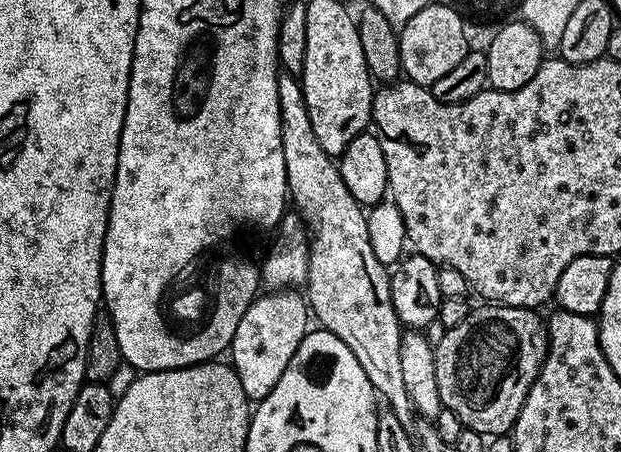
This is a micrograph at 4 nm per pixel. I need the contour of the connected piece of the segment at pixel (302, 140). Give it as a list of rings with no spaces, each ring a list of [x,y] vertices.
[[[281,72],[278,76],[278,107],[281,109],[281,146],[285,155],[287,187],[290,201],[299,210],[306,224],[314,231],[309,238],[305,298],[312,315],[320,321],[320,327],[333,332],[346,344],[361,364],[365,376],[373,384],[376,395],[387,402],[387,408],[401,423],[401,428],[410,435],[416,430],[417,417],[412,402],[405,389],[402,377],[400,336],[403,327],[393,308],[390,273],[386,265],[377,260],[369,241],[367,214],[341,180],[339,167],[332,155],[327,154],[317,136],[313,134],[313,124],[309,121],[305,108],[304,94],[300,81],[291,74]]]

